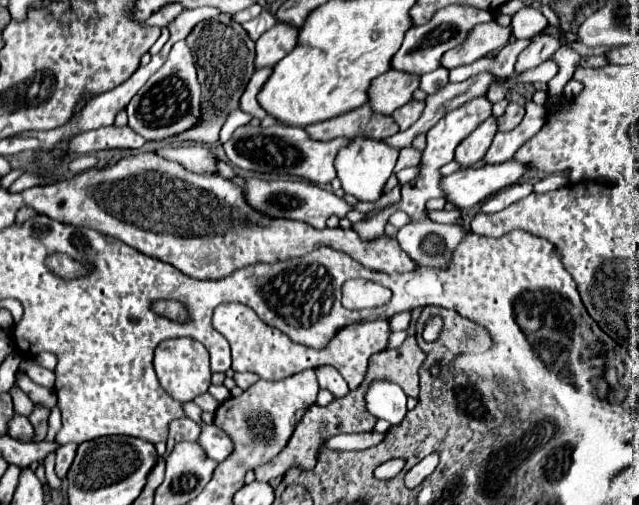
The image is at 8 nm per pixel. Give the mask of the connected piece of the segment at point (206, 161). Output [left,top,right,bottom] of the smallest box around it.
[158,145,216,173]

